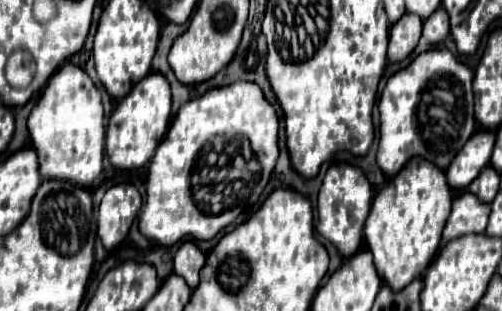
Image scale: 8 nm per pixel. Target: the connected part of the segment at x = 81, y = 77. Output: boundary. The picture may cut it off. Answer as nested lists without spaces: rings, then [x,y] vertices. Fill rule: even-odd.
[[[67,62],[49,78],[41,98],[29,114],[27,128],[39,156],[43,178],[69,180],[81,188],[91,188],[101,178],[105,154],[103,104],[99,90],[81,66]]]

